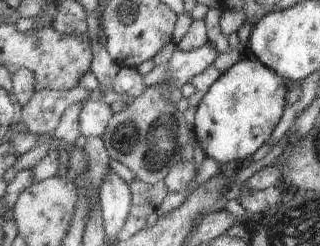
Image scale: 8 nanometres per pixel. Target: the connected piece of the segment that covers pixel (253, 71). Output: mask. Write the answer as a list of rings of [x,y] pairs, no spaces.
[[[246,58],[226,69],[204,94],[197,106],[192,126],[205,156],[213,158],[213,161],[220,165],[233,160],[239,164],[247,163],[248,158],[267,142],[274,127],[279,123],[286,106],[286,95],[287,89],[282,77],[259,60],[252,61]]]

